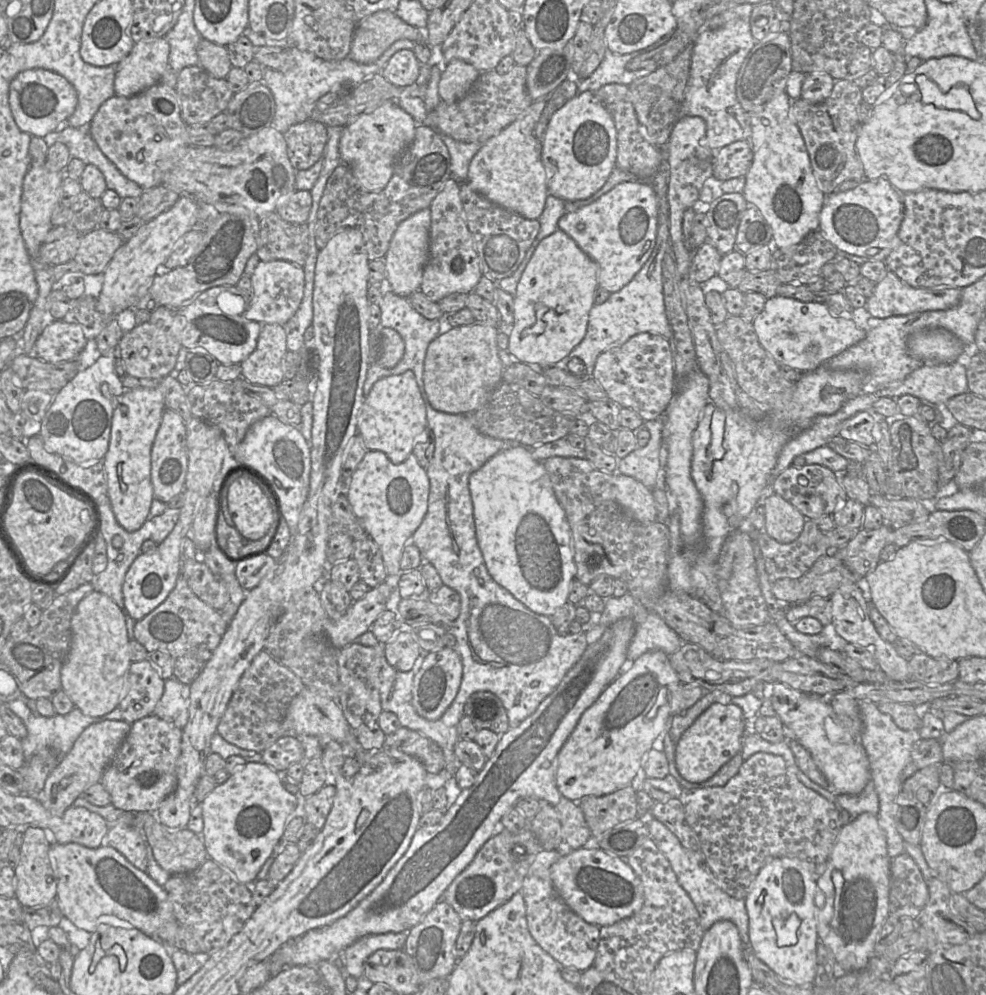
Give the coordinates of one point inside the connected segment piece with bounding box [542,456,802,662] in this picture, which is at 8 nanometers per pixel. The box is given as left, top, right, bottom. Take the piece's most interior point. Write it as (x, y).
(606, 540)

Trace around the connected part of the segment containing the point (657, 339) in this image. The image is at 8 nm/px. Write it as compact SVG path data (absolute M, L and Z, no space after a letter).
M640 333L621 346L601 353L592 377L609 398L623 408L633 409L644 421L663 418L676 393L676 376L669 340L660 335Z

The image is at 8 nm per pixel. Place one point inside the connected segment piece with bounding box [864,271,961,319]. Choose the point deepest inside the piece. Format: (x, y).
(892, 297)

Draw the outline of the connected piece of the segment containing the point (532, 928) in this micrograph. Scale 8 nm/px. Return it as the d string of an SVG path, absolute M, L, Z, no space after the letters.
M563 850L538 852L518 892L522 893L525 900L528 930L537 944L560 966L583 972L594 963L600 939L600 927L583 920L561 899L555 890L550 869L562 855Z

